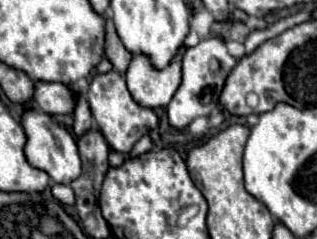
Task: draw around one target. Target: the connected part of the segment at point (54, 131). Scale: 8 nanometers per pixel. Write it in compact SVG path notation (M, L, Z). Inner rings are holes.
M25 107L23 115L21 115L21 125L27 135L27 143L25 143L23 151L25 151L27 161L33 167L45 171L51 177L51 181L55 181L55 183L71 183L75 177L79 177L81 161L79 161L77 143L63 125L55 123L47 113L37 111L35 107Z

